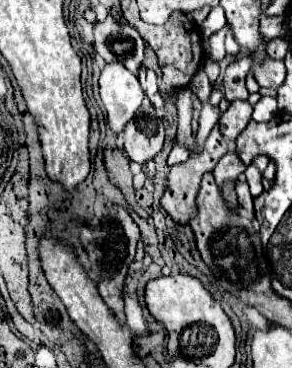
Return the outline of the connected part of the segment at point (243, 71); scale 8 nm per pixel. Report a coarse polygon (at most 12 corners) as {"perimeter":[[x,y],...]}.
{"perimeter":[[252,58],[226,68],[222,88],[228,102],[246,100],[244,78]]}

